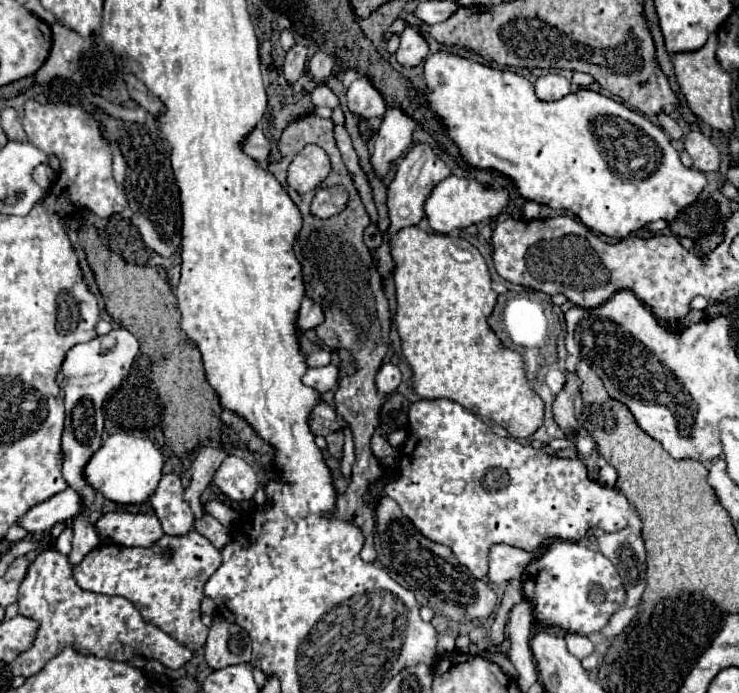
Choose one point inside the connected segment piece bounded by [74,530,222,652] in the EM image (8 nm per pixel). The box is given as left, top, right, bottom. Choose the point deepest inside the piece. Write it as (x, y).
(167, 591)

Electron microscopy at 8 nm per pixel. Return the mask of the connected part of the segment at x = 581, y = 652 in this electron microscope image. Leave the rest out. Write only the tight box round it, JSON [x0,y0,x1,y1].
[566,632,594,660]

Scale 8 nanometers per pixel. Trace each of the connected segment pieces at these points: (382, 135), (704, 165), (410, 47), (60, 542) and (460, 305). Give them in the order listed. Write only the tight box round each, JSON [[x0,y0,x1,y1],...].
[[372,108,416,178],[684,130,720,172],[396,24,430,68],[56,526,72,554],[390,226,544,438]]

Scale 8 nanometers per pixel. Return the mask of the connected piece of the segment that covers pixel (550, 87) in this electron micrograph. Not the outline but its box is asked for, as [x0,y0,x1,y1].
[534,74,572,102]

